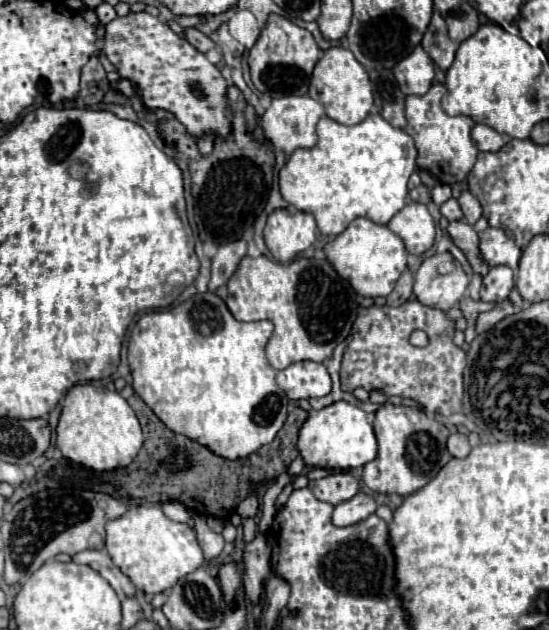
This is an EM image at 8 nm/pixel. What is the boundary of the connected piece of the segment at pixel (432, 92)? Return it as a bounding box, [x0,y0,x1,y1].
[404,82,478,184]

